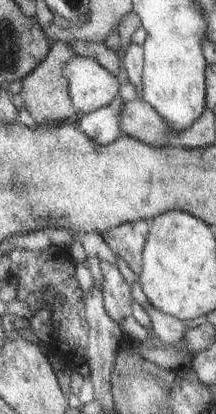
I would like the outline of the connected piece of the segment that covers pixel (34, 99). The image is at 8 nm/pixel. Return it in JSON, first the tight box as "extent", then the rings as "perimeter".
{"extent":[18,41,75,125],"perimeter":[[[56,41],[49,45],[46,56],[36,65],[36,68],[21,80],[18,93],[22,107],[26,109],[36,125],[55,124],[63,122],[75,115],[70,97],[68,96],[68,80],[62,76],[62,68],[75,54],[70,48],[70,41]]]}

